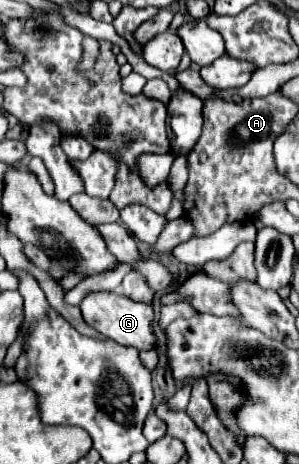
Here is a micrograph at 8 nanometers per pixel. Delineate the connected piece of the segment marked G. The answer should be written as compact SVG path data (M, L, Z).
M90 293L80 303L80 311L84 321L106 335L108 339L116 341L124 347L134 347L138 351L156 349L156 335L154 335L154 309L146 303L136 303L128 297L118 297L114 293Z

